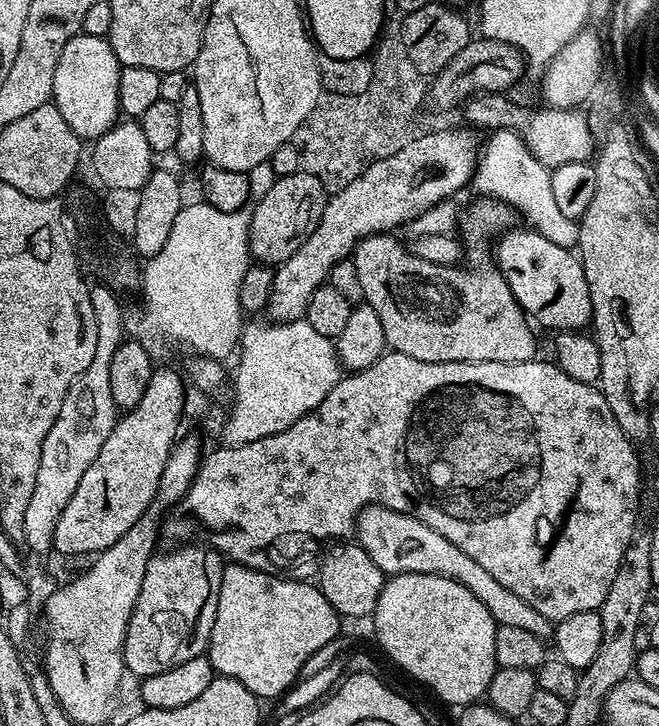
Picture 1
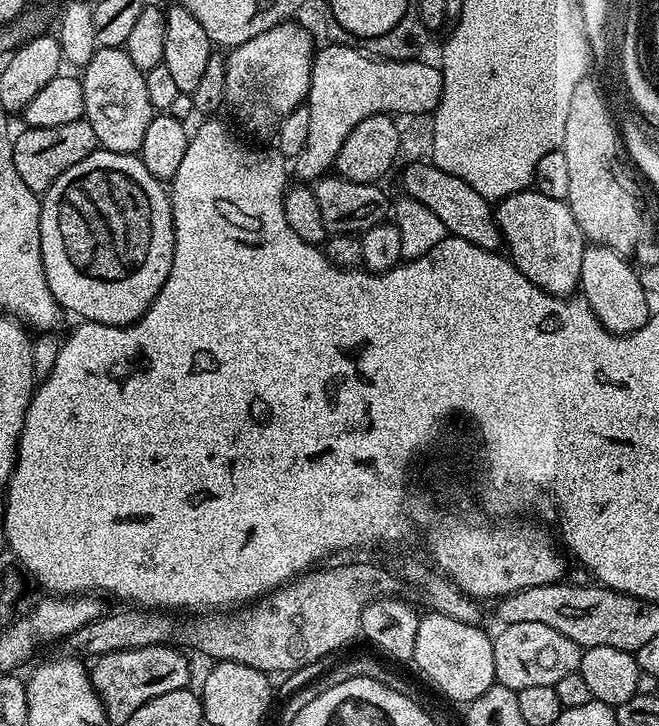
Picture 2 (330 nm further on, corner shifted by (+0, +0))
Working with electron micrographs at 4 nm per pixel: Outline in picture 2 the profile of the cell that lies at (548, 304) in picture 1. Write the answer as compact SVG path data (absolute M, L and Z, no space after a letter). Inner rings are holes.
M431 162L405 163L402 169L404 173L400 176L400 184L404 187L403 195L407 199L422 202L426 210L434 210L447 235L474 242L474 246L493 250L501 247L502 237L496 225L493 205L482 198L474 186L462 182L462 178L454 178L454 174L446 174Z

